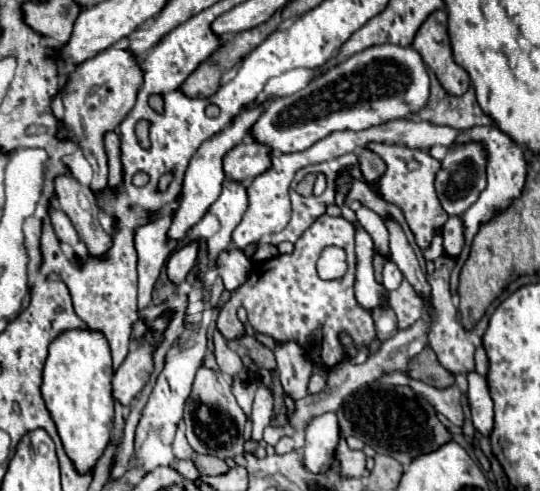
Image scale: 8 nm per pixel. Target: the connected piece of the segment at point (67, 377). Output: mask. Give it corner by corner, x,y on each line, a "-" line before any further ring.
65,331
49,347
49,357
43,369
41,393
57,425
63,449
73,461
79,475
93,471
111,439
113,421
113,367
105,337
97,331

